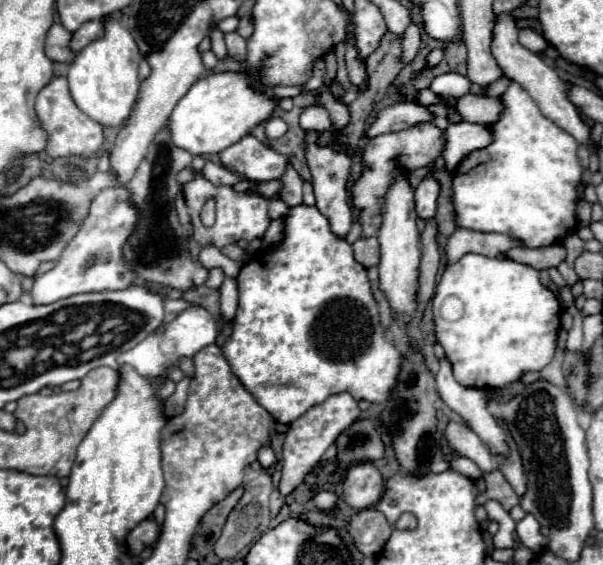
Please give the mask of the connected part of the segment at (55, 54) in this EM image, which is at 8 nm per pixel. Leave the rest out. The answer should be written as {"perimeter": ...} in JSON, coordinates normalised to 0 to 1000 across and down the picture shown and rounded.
{"perimeter":[[[91,41],[78,62],[78,76],[75,76],[75,90],[78,101],[98,112],[121,112],[128,94],[118,87],[118,55],[111,55],[101,41]]]}

